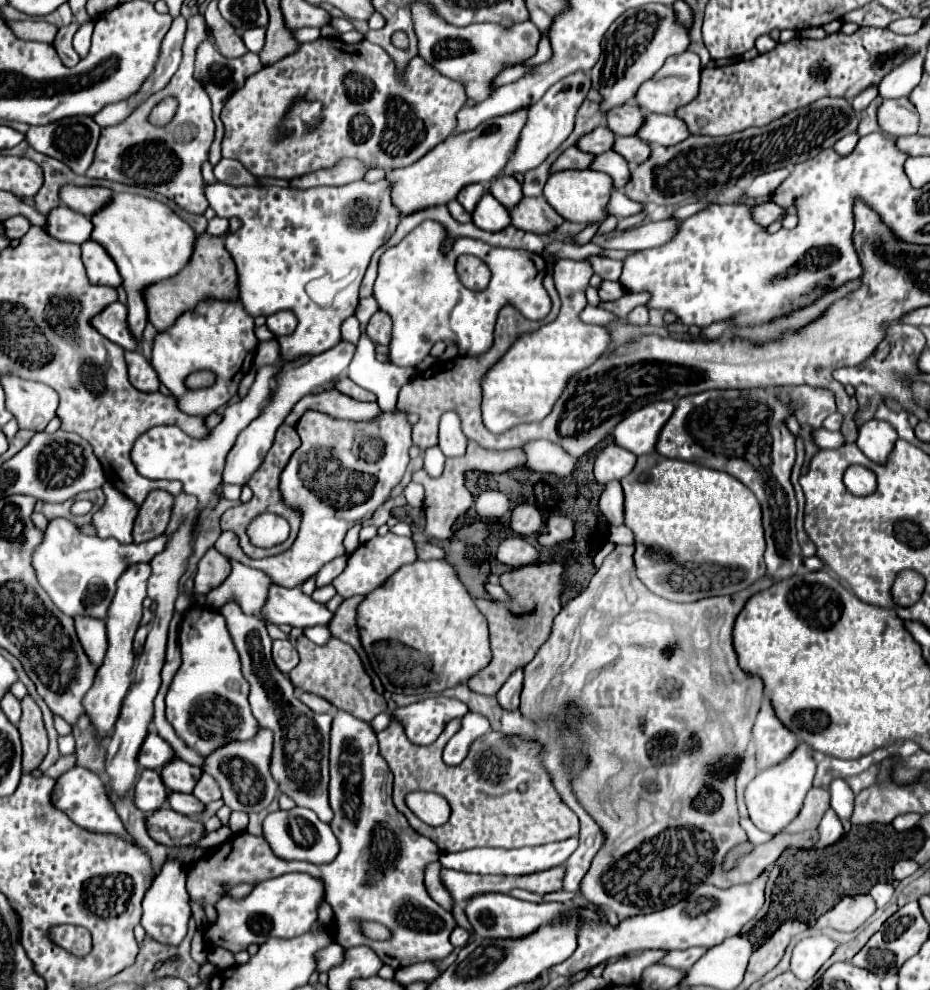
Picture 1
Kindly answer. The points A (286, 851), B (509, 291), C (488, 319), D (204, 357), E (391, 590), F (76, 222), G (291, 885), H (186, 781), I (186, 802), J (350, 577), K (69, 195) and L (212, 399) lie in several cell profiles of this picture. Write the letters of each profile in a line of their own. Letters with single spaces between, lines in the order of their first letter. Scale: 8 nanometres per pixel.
A
B C
D L
E
F
G
H
I
J
K

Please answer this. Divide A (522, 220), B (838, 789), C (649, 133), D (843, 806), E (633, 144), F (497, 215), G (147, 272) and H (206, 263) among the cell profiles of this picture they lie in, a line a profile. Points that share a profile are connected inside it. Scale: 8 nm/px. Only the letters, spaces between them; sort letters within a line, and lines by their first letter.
A
B D
C
E
F
G
H

